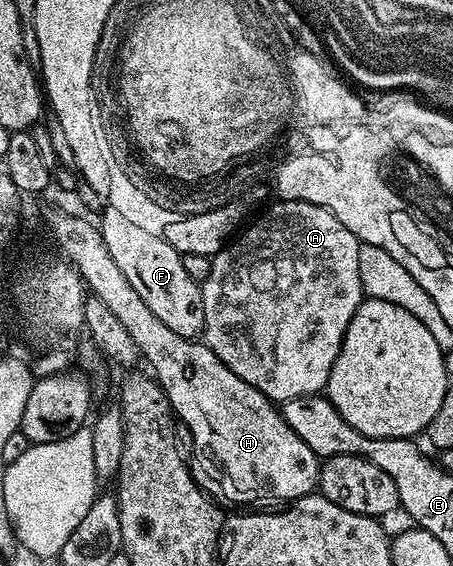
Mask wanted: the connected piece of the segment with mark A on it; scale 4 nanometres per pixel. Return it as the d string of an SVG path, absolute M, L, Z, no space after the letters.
M300 200L276 203L275 207L268 208L250 228L246 227L237 237L231 238L222 250L211 258L210 272L200 286L204 301L204 342L206 346L212 349L212 353L216 353L216 357L220 357L220 361L224 361L224 365L228 365L232 373L236 373L236 377L248 381L248 385L260 389L260 393L264 393L269 399L284 404L290 399L302 399L305 395L325 392L326 382L332 373L332 365L336 365L336 357L342 348L344 333L356 309L362 304L364 296L360 285L359 239L348 228L345 228L332 212L320 205Z

